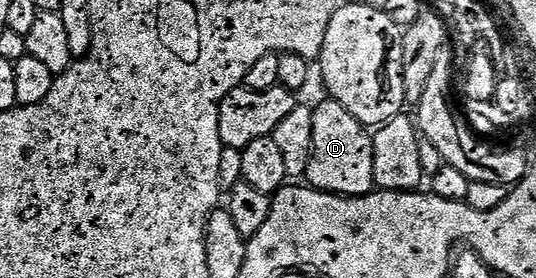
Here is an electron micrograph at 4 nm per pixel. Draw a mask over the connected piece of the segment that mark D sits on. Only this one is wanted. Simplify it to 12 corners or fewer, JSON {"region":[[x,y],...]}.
{"region":[[340,102],[313,105],[304,180],[375,191],[374,137]]}

